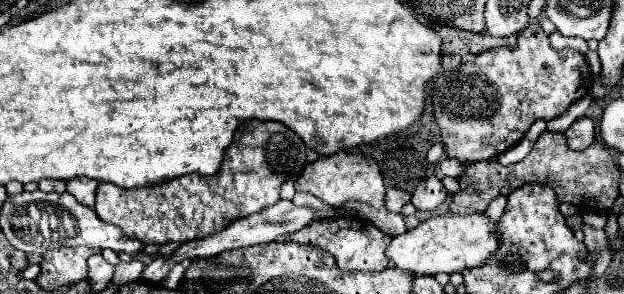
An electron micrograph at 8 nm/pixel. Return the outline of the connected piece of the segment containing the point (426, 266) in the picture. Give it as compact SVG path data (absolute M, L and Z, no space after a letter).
M484 213L472 215L440 215L430 217L420 223L416 229L410 229L402 235L392 237L392 243L386 249L388 261L404 271L418 275L436 275L436 273L454 273L468 267L480 267L484 261L496 253L496 223L490 221Z

